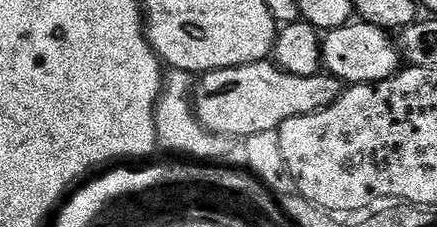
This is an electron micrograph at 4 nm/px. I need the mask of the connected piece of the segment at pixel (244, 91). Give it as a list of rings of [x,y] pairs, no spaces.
[[[272,61],[248,62],[246,66],[210,70],[196,79],[193,92],[193,108],[197,111],[197,119],[211,131],[225,138],[244,140],[259,132],[277,131],[287,120],[295,116],[310,114],[316,110],[327,108],[335,100],[339,100],[343,83],[334,74],[322,72],[315,76],[291,76],[287,71]]]

